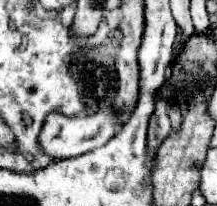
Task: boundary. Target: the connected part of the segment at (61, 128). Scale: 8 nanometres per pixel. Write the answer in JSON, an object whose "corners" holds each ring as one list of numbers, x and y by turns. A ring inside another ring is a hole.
{"corners":[[112,107,98,109,98,113,94,113,94,115,84,115,84,117,74,117,74,119,60,117,58,113,50,113,38,135,38,149,52,159,78,157,96,147,102,147,108,139,112,139,118,123,120,123,120,117,118,117,118,113,114,113]]}

